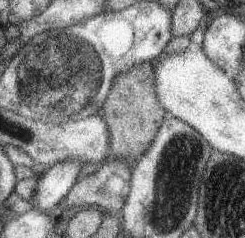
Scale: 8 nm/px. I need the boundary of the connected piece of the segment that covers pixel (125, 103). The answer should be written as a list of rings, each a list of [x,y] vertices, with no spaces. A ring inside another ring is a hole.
[[[151,62],[136,64],[127,73],[117,75],[102,110],[109,133],[109,150],[105,160],[116,159],[125,163],[129,169],[145,154],[159,127],[168,116],[159,102],[155,90],[155,77]]]

